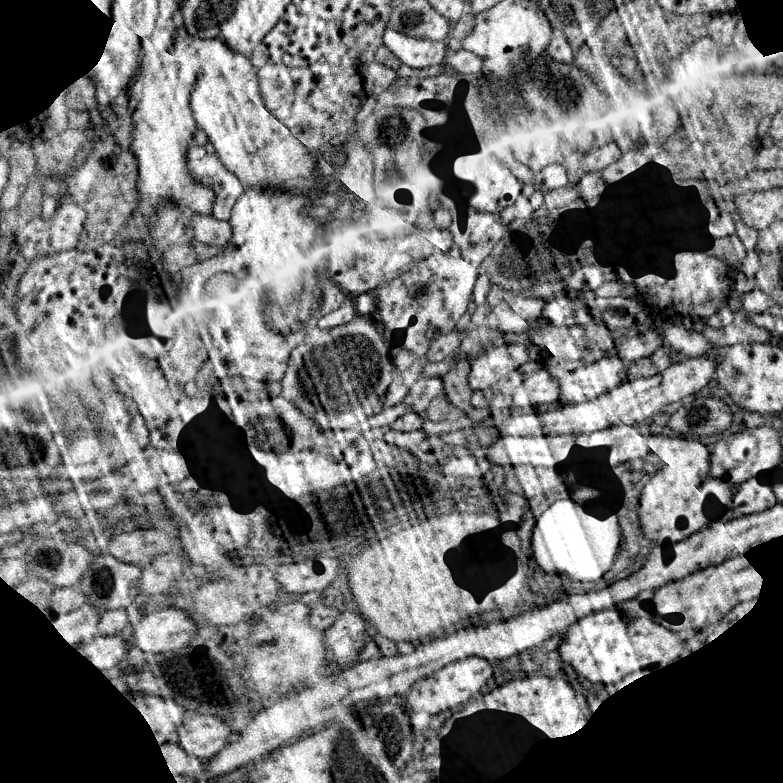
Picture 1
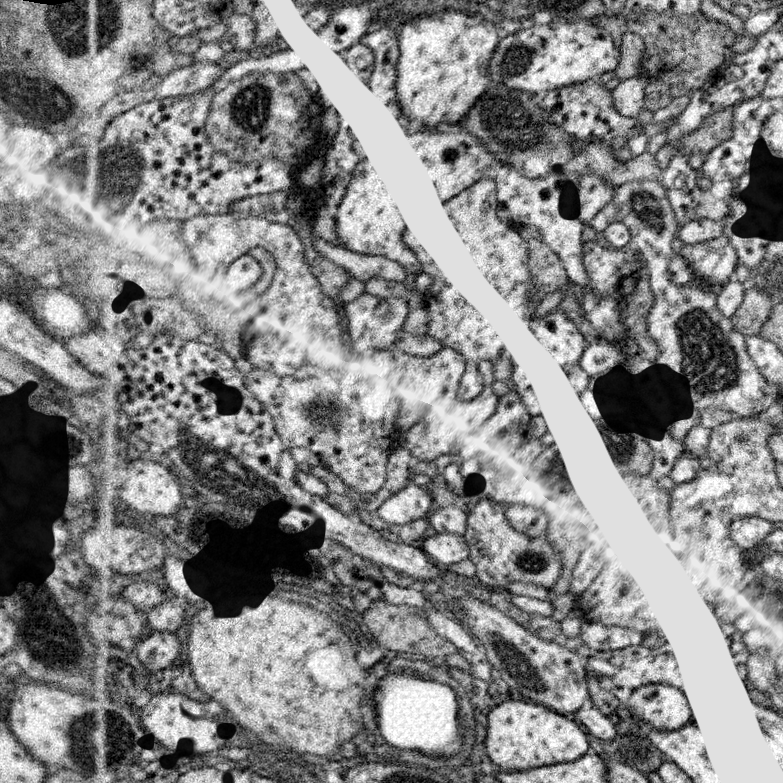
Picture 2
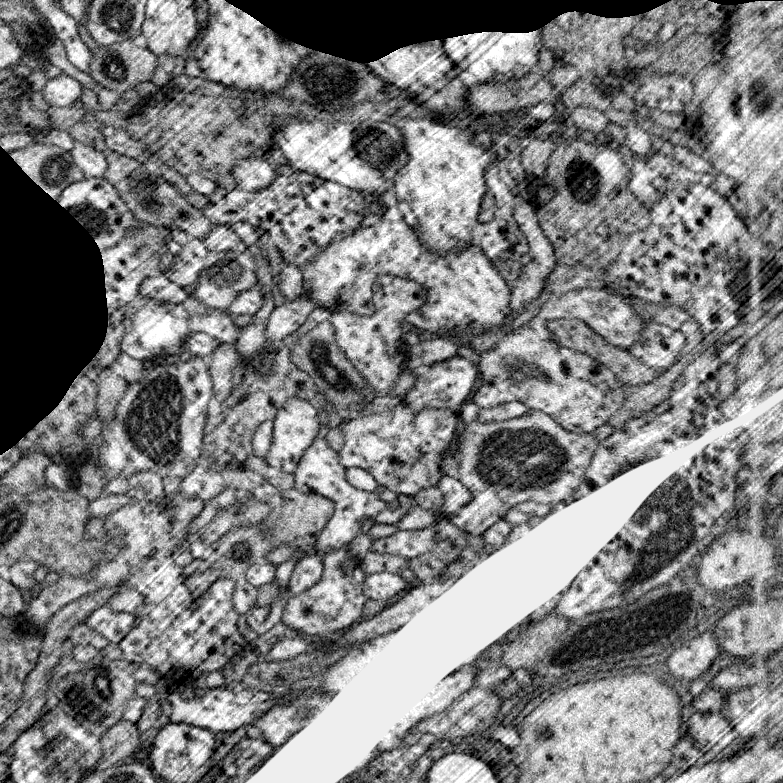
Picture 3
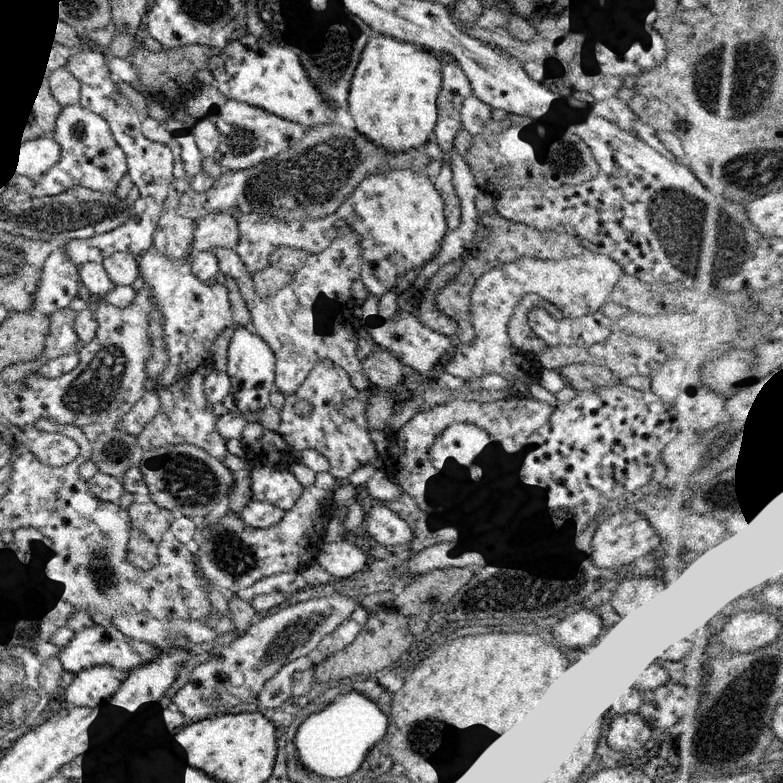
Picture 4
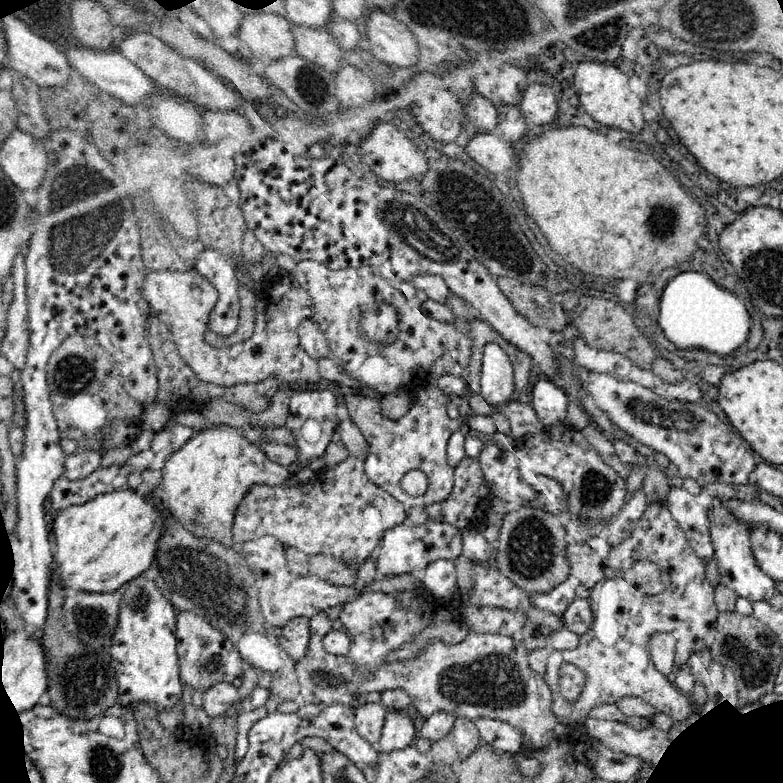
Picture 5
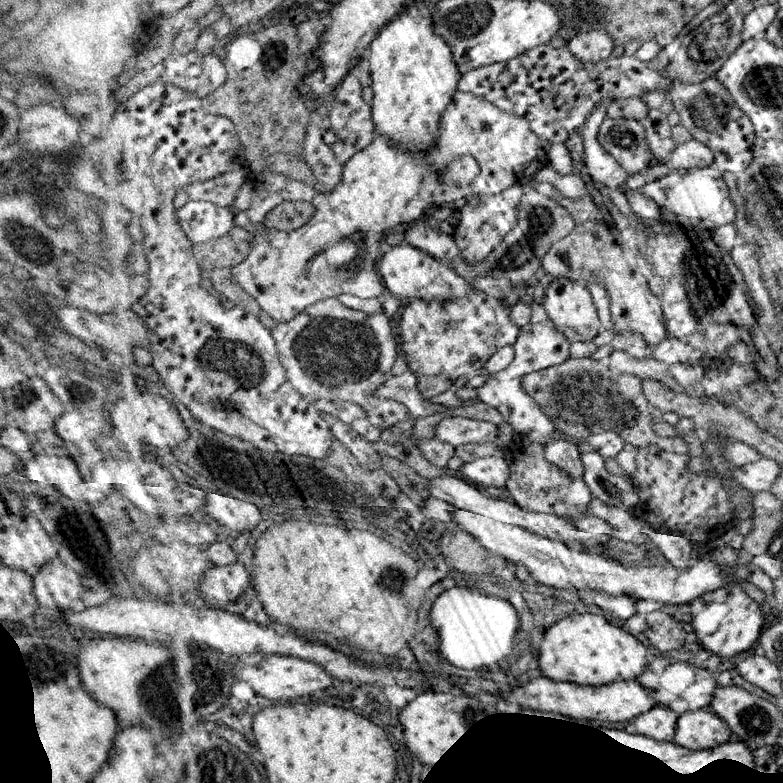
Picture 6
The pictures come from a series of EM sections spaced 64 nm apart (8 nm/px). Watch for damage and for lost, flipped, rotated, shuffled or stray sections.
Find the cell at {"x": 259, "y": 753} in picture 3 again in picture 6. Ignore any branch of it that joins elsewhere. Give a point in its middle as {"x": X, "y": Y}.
{"x": 667, "y": 633}

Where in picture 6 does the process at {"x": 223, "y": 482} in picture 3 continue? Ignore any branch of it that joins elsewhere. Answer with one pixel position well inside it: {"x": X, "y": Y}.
{"x": 674, "y": 351}

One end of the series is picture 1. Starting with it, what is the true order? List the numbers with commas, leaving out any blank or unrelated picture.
1, 6, 3, 2, 5, 4

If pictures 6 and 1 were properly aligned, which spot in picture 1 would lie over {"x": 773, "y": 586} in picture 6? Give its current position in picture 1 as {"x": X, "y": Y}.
{"x": 777, "y": 316}

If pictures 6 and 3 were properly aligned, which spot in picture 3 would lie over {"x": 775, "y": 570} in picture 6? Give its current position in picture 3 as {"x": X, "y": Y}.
{"x": 135, "y": 712}

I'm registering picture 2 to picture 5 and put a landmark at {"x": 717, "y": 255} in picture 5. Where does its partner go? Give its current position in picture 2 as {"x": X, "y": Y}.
{"x": 373, "y": 758}

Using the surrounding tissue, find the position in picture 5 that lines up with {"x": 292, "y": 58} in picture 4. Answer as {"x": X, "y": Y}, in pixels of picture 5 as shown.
{"x": 114, "y": 656}

